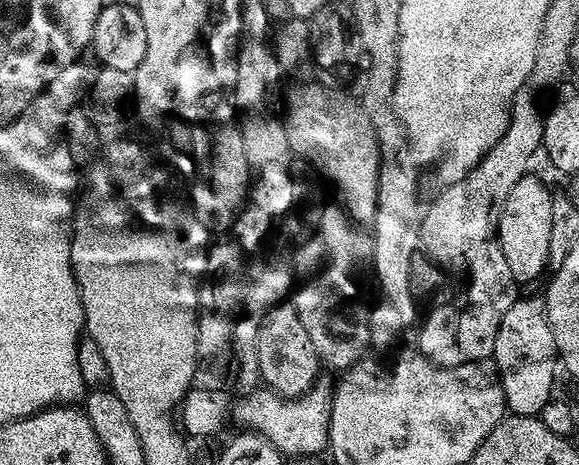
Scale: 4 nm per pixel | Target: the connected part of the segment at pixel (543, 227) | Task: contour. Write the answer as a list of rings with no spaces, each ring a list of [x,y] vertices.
[[[530,173],[515,181],[515,189],[507,197],[503,205],[503,213],[499,217],[497,240],[503,249],[503,257],[507,257],[507,265],[517,278],[518,284],[525,285],[532,279],[540,277],[549,267],[547,249],[551,242],[551,209],[554,192],[540,179],[536,173]]]

